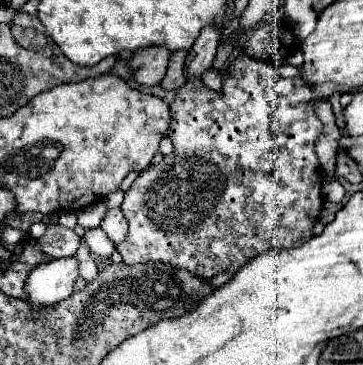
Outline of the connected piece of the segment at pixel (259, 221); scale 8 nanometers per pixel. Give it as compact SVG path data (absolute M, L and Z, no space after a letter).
M239 55L229 67L229 73L223 79L223 89L221 91L213 91L213 89L205 87L205 83L201 79L189 79L183 87L179 87L175 91L167 91L161 85L153 85L153 87L145 87L145 93L153 93L169 105L171 127L167 131L167 137L173 141L175 149L173 149L173 153L165 155L157 165L151 165L149 169L145 169L133 181L131 189L125 193L121 209L123 209L125 219L129 223L129 235L117 247L117 251L123 257L123 263L135 265L135 263L149 263L149 261L165 261L173 267L189 269L191 273L199 275L201 279L211 279L211 277L215 277L217 273L223 273L223 271L231 271L231 273L239 271L249 259L253 259L259 253L265 253L273 247L291 247L295 241L305 241L305 239L311 237L311 229L317 223L321 207L323 207L321 165L319 165L319 159L317 159L317 153L315 153L315 141L323 133L323 123L319 121L319 117L313 111L311 87L307 87L307 83L303 83L301 77L283 79L275 73L275 67L271 63L255 61L251 57Z

